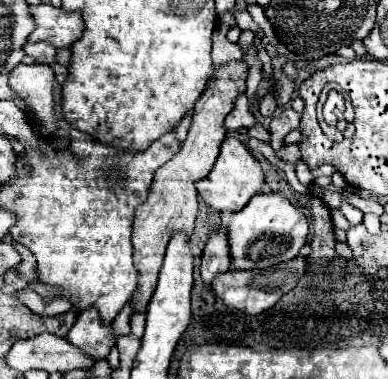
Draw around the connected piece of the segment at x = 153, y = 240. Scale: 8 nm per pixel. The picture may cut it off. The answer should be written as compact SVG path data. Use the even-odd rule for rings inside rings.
M231 60L213 72L211 84L205 88L201 98L195 102L187 140L181 144L179 154L175 154L175 158L171 158L171 162L165 162L155 172L155 182L151 184L147 202L143 202L143 206L139 206L139 210L135 210L131 242L133 242L135 270L139 272L139 286L129 300L129 304L133 306L133 314L145 312L145 308L149 304L149 298L151 298L153 288L157 284L159 268L163 264L165 248L167 248L171 236L177 232L191 236L191 232L193 232L193 224L195 224L195 216L197 216L195 182L205 178L211 172L211 168L219 156L219 146L225 138L225 118L233 110L237 96L245 92L245 80L247 80L245 60L239 60L239 62Z

